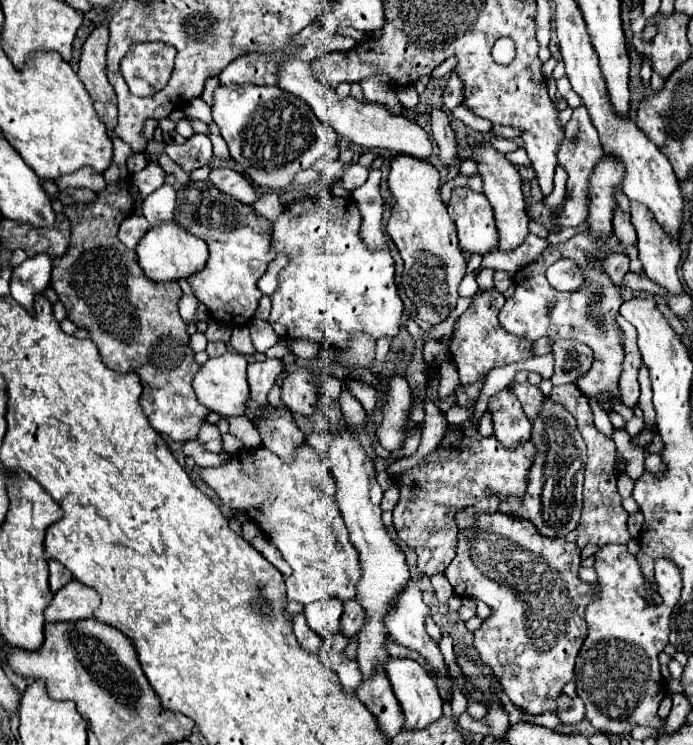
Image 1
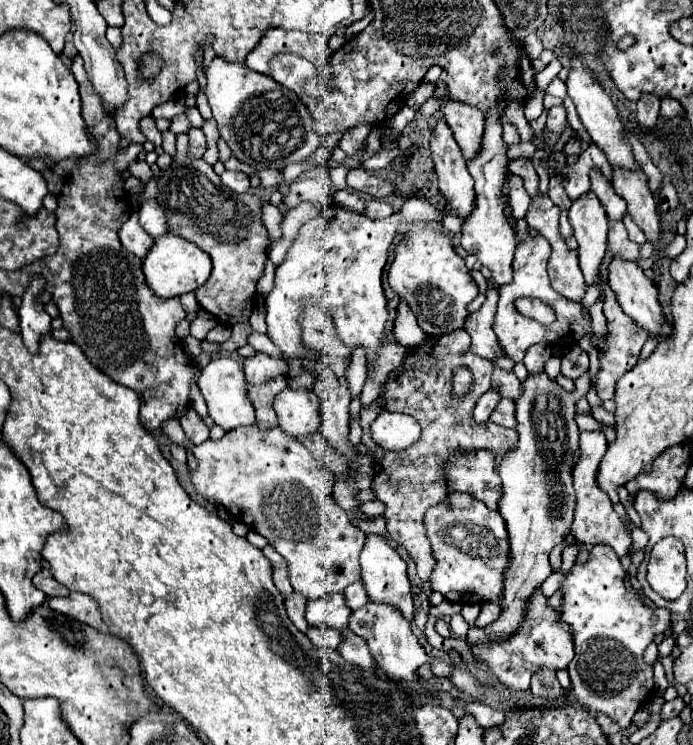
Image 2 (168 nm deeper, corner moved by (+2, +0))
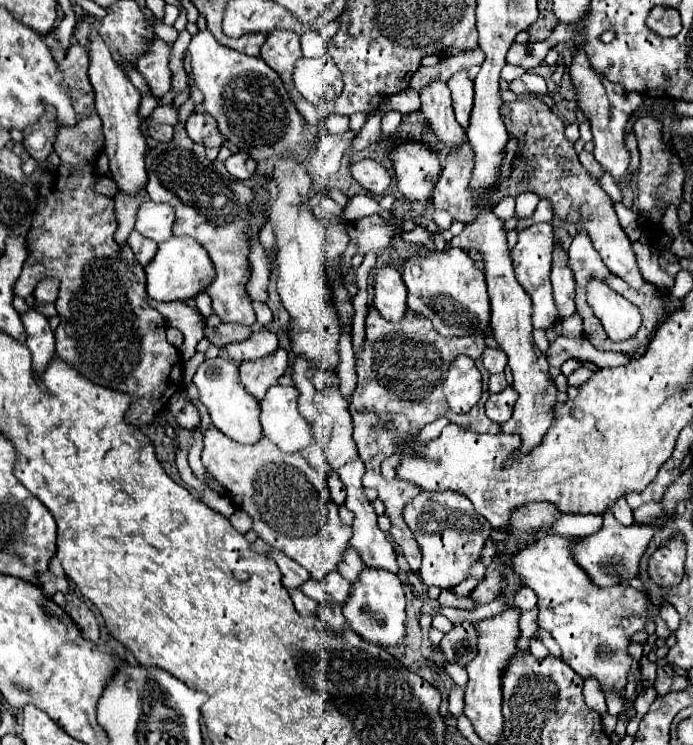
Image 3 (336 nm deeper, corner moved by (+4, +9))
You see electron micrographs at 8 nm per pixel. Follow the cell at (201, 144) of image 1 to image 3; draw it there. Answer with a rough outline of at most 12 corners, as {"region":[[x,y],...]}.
{"region":[[195,111],[187,121],[191,141],[221,147],[223,137],[211,115]]}

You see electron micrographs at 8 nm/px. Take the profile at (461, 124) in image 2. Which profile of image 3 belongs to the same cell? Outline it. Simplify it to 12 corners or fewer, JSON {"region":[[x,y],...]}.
{"region":[[467,71],[447,81],[457,123],[469,127],[473,109],[473,81]]}

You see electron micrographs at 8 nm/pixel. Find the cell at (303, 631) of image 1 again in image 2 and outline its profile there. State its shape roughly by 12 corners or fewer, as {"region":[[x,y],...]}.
{"region":[[297,592],[285,598],[289,620],[307,632],[307,620],[303,618],[307,600]]}

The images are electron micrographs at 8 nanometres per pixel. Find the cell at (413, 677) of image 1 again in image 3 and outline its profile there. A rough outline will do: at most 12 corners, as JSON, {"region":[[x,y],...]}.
{"region":[[365,569],[343,603],[355,633],[375,645],[407,639],[403,585]]}

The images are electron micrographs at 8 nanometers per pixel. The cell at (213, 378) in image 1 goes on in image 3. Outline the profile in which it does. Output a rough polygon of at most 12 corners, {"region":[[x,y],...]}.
{"region":[[225,355],[193,383],[213,425],[239,443],[261,437],[259,403]]}

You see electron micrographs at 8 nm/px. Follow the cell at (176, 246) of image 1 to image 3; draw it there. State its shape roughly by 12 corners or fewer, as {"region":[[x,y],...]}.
{"region":[[191,237],[159,243],[145,267],[155,301],[185,301],[215,277]]}

